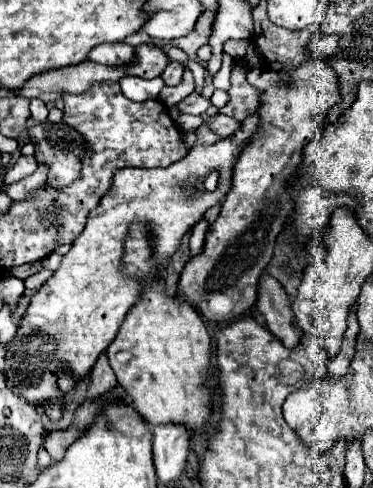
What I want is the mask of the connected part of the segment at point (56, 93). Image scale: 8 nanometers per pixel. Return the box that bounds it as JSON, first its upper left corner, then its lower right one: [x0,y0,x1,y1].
[18,60,126,100]

